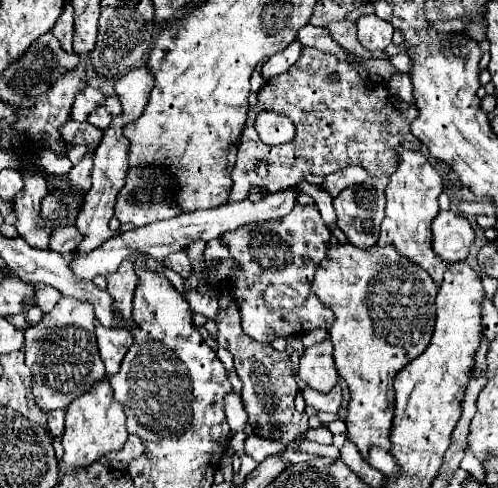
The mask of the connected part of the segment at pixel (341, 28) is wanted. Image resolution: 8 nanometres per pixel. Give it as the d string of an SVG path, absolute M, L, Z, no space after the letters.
M337 21L337 23L329 23L327 25L327 31L333 35L333 39L345 47L347 51L355 53L357 57L361 59L371 59L375 57L373 53L369 53L359 41L357 41L357 29L355 29L355 23L349 23L349 21Z

